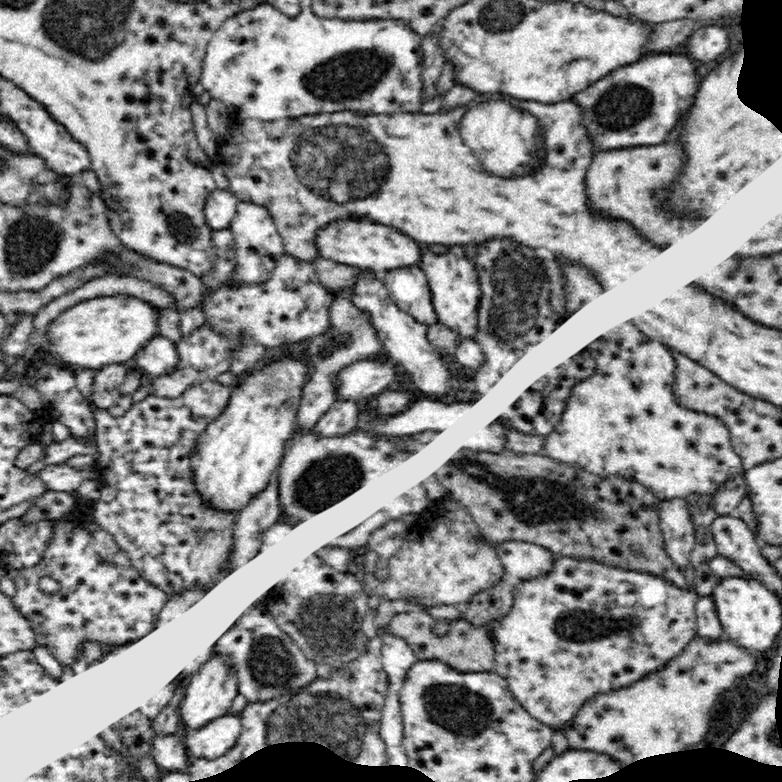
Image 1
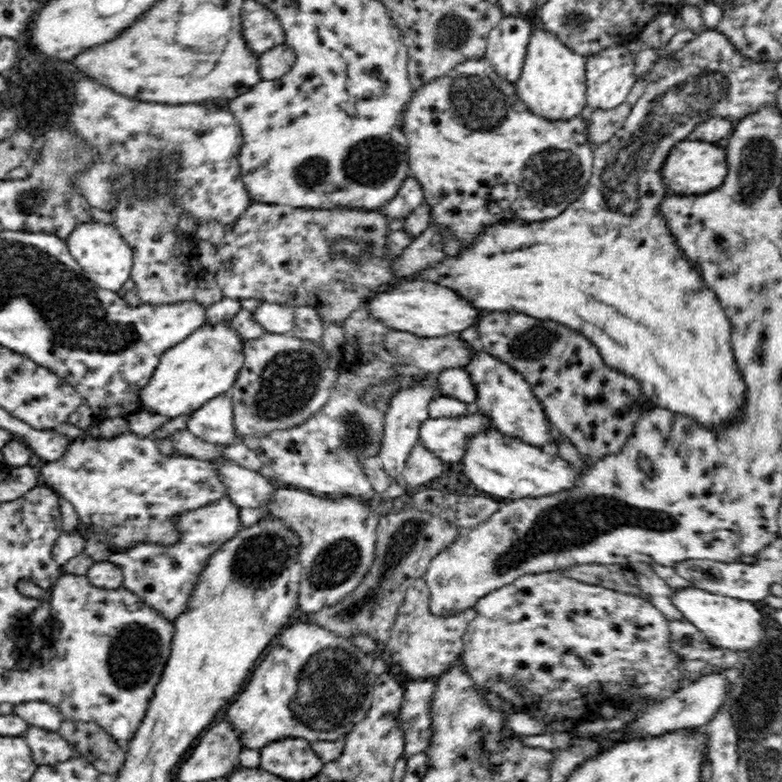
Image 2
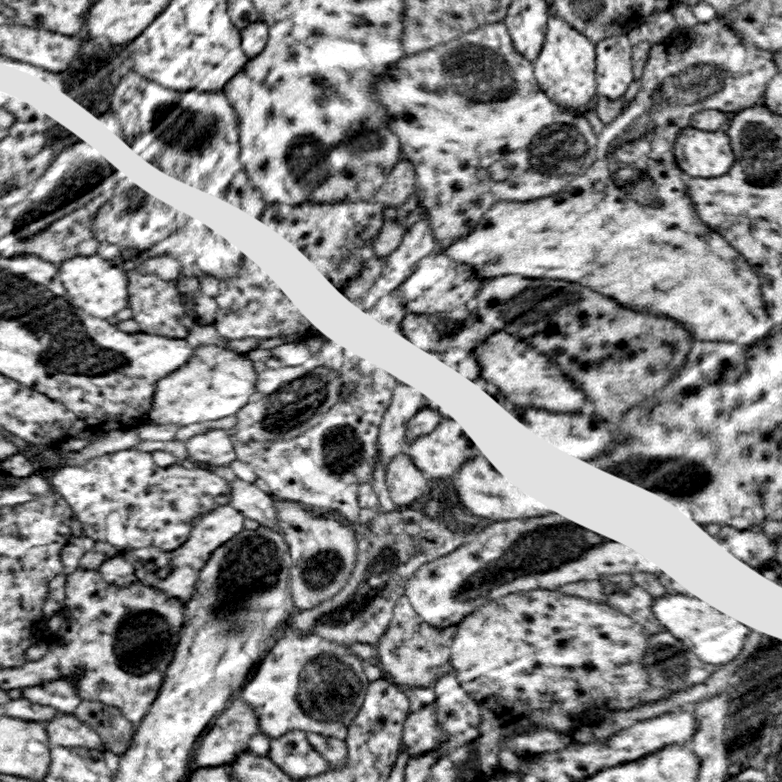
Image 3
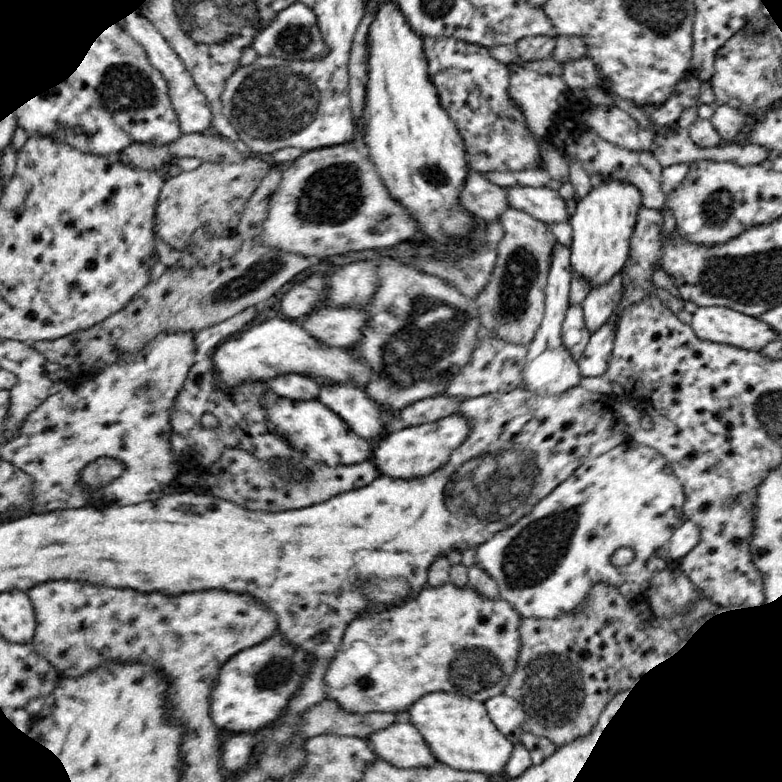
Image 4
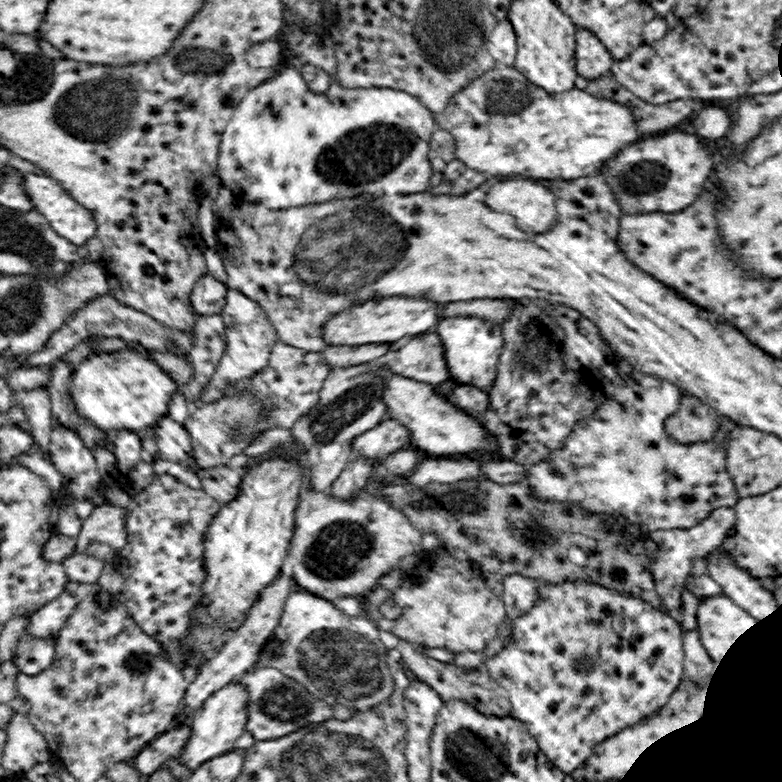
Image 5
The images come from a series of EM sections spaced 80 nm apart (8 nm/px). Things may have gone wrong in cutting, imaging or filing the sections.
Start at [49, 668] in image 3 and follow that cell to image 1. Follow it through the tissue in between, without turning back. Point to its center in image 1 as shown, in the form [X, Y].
[102, 602]

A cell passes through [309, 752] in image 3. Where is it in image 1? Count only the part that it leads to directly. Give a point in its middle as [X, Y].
[148, 503]

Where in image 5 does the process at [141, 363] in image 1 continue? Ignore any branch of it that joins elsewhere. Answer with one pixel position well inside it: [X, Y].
[174, 441]

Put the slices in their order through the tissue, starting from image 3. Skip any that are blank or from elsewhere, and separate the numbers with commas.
3, 2, 4, 5, 1

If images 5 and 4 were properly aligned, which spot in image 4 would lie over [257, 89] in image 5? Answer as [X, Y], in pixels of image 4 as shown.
[672, 511]

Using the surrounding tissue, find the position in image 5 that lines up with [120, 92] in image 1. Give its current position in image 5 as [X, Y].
[129, 170]

